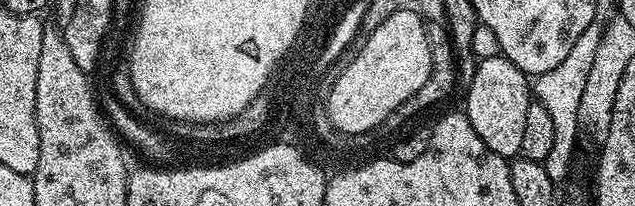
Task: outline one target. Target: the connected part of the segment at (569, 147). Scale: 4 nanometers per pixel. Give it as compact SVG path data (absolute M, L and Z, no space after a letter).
M598 28L586 29L581 39L573 43L569 55L565 55L564 61L559 66L553 67L553 71L538 74L533 81L534 100L543 105L553 119L553 148L549 150L549 155L542 163L545 171L549 171L549 179L557 183L563 183L566 179L567 171L571 167L571 156L575 153L575 140L581 137L581 130L577 123L577 107L581 107L581 94L589 79L589 71L593 67L593 55L597 55L599 35Z

